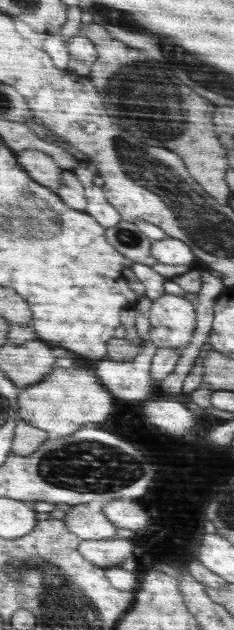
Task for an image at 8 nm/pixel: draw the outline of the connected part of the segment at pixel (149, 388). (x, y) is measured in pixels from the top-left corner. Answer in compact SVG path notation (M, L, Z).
M151 331L144 337L144 345L143 352L129 361L99 360L95 372L102 380L103 386L106 386L117 399L142 402L158 394L159 383L152 380L150 375L152 359L158 350L151 339Z

